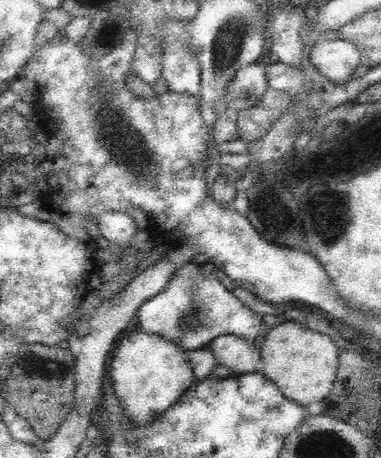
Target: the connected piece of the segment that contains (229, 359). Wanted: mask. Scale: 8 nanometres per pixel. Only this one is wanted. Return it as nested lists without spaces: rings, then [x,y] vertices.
[[[220,335],[208,345],[216,364],[234,375],[256,373],[262,364],[257,341],[234,335]]]

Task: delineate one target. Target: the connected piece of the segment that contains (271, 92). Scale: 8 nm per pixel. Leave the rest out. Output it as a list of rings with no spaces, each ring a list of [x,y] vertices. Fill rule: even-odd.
[[[268,87],[253,108],[238,111],[237,133],[246,143],[260,141],[291,107],[290,93]]]

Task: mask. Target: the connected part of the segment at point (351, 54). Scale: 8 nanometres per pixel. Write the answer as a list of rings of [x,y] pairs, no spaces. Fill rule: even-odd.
[[[320,37],[309,49],[308,59],[329,81],[341,83],[352,78],[360,66],[361,54],[358,47],[347,40]]]

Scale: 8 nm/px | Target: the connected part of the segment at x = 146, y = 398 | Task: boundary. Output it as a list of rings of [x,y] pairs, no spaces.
[[[143,330],[127,331],[113,352],[108,363],[108,380],[112,381],[111,388],[123,414],[134,424],[146,426],[158,420],[196,382],[191,364],[185,360],[185,351],[161,336]]]

